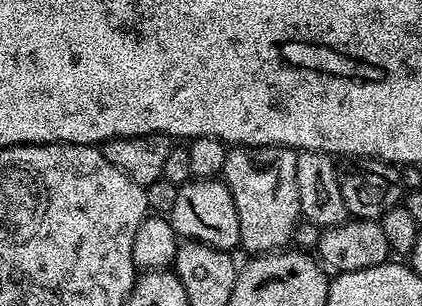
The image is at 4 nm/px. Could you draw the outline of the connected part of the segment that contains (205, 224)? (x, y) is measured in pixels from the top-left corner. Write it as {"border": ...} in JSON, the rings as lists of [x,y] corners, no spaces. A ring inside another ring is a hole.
{"border":[[[194,178],[193,180],[184,183],[183,186],[177,187],[173,191],[174,193],[174,203],[170,206],[170,211],[168,211],[168,217],[174,233],[178,235],[179,239],[189,240],[192,242],[203,242],[205,246],[214,246],[217,250],[224,250],[227,252],[233,251],[240,243],[240,220],[236,217],[236,200],[232,200],[232,192],[226,186],[226,183],[219,180],[218,178]]]}

